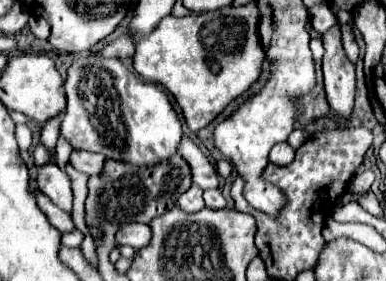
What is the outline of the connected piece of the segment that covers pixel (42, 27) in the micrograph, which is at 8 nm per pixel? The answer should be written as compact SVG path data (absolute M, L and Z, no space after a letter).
M31 16L28 24L30 31L35 37L47 40L50 35L50 26L45 19Z

